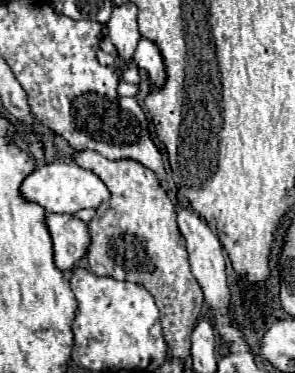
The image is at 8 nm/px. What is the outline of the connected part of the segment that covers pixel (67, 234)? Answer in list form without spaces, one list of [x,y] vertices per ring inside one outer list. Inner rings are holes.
[[[47,214],[45,226],[53,238],[55,266],[69,272],[89,248],[89,228],[71,214]]]

